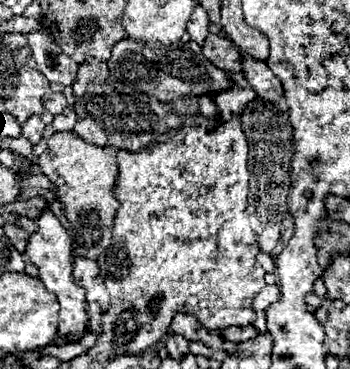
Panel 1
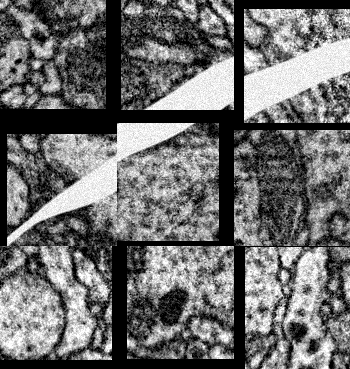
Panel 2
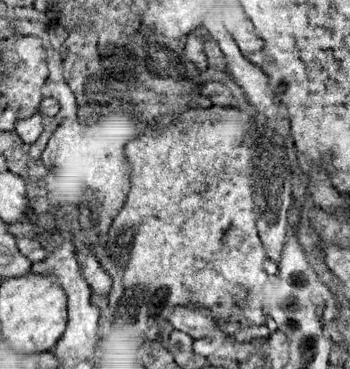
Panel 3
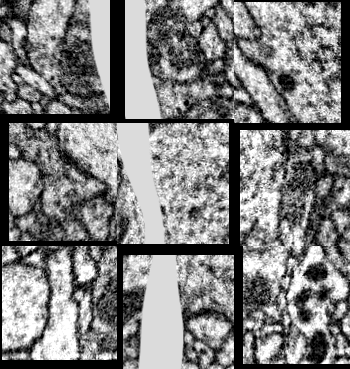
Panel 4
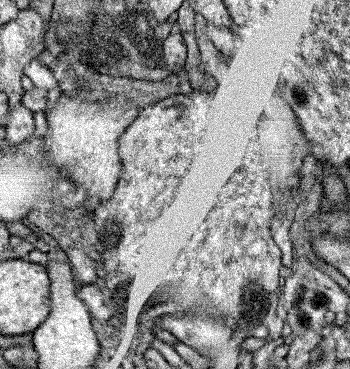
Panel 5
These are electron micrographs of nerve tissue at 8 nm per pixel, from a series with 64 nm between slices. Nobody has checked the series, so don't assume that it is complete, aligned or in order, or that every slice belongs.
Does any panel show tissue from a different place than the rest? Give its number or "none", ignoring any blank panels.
none

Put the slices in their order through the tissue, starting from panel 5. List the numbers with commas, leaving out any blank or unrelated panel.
5, 4, 3, 2, 1

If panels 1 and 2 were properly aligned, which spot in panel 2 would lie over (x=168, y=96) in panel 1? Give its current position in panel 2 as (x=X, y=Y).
(x=163, y=65)

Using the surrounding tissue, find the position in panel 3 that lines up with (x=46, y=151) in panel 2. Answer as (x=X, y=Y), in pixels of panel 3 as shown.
(x=46, y=160)

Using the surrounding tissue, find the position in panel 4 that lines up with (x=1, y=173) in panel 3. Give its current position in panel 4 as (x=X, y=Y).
(x=13, y=158)

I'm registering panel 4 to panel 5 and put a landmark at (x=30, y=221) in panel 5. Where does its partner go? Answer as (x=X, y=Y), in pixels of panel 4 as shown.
(x=44, y=217)

